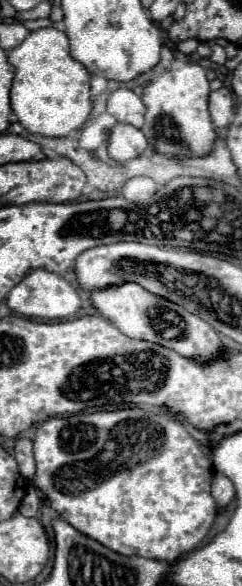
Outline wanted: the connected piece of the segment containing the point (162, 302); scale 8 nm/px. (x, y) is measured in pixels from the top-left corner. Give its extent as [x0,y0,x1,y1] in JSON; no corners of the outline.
[91,281,225,359]

